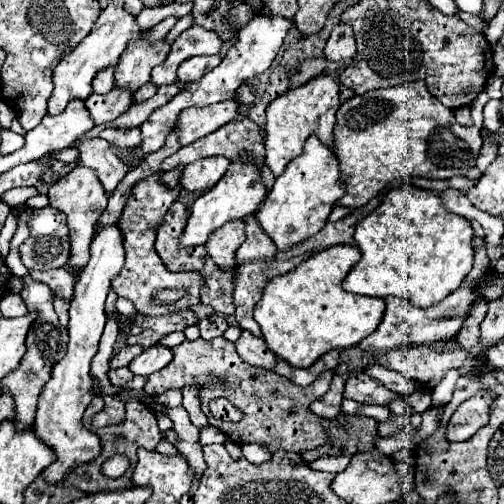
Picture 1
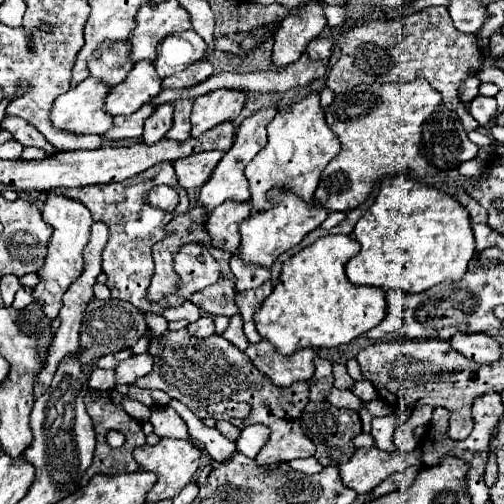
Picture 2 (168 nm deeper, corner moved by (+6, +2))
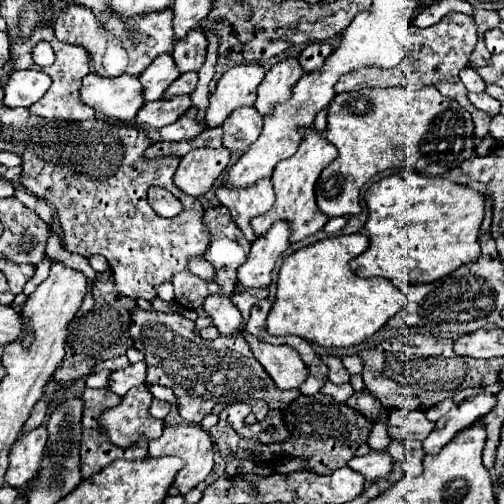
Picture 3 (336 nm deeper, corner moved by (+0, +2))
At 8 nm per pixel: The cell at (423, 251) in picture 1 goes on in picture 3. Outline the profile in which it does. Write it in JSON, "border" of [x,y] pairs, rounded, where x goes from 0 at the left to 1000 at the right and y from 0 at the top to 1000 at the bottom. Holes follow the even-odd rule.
{"border":[[[802,339],[746,359],[726,383],[726,399],[730,438],[722,458],[734,490],[694,518],[694,534],[710,550],[857,562],[952,510],[948,458],[960,435],[960,391],[940,375]]]}

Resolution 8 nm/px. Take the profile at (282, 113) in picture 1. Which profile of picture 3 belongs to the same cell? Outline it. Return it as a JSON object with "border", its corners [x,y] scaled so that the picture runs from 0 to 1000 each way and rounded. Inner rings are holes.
{"border":[[[623,248],[599,252],[595,264],[603,264],[603,272],[599,272],[599,280],[591,288],[591,300],[579,312],[556,319],[556,327],[548,327],[548,335],[544,335],[544,347],[540,347],[540,367],[544,367],[544,383],[548,383],[544,411],[532,423],[512,427],[512,431],[500,435],[500,454],[504,454],[508,466],[524,466],[544,438],[567,435],[579,446],[579,470],[575,470],[575,478],[583,482],[583,478],[599,478],[611,466],[623,466],[651,438],[651,431],[643,423],[635,423],[635,415],[627,411],[623,367],[627,367],[639,335],[647,327],[655,327],[671,312],[671,300],[643,272],[643,264],[627,260]]]}

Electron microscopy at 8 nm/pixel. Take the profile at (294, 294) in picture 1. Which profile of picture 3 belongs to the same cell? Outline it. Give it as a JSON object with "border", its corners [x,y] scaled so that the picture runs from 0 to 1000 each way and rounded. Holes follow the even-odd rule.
{"border":[[[722,462],[702,466],[671,466],[659,474],[631,478],[623,486],[599,490],[571,506],[556,530],[552,565],[548,565],[548,597],[528,633],[528,657],[536,665],[591,665],[615,681],[639,688],[690,688],[710,685],[726,669],[742,665],[774,629],[782,629],[802,609],[802,581],[786,573],[770,554],[714,554],[694,538],[694,514],[710,510],[722,494],[730,494],[730,470]]]}

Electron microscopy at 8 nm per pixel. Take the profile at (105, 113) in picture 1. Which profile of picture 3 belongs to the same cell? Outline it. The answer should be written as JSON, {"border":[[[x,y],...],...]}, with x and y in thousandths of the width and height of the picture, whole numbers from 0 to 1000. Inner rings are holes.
{"border":[[[325,105],[310,113],[298,133],[278,149],[282,181],[286,181],[286,204],[313,200],[329,173],[357,153],[357,141],[349,137],[337,105]]]}

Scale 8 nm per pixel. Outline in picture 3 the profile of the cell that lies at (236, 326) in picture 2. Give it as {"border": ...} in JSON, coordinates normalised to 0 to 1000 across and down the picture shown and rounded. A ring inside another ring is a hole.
{"border":[[[413,589],[405,597],[405,617],[425,633],[429,653],[437,665],[480,665],[480,621],[468,605],[448,589]]]}

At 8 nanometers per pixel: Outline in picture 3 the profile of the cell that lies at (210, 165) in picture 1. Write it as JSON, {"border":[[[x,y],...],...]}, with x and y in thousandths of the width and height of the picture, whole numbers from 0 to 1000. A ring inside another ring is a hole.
{"border":[[[389,296],[369,304],[357,315],[349,339],[349,367],[373,387],[405,387],[433,347],[452,331],[456,300],[452,296]]]}

